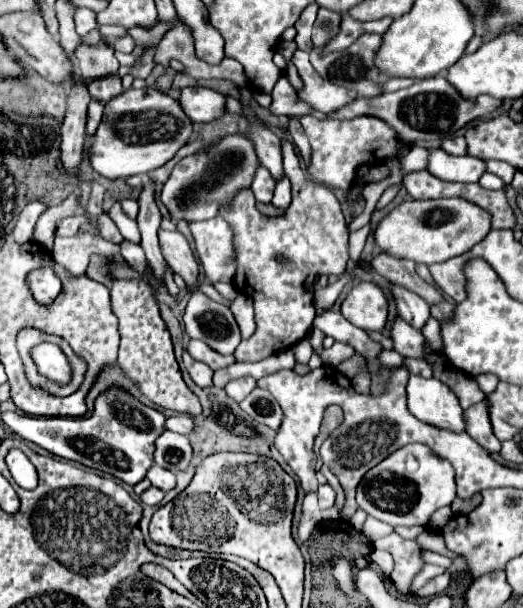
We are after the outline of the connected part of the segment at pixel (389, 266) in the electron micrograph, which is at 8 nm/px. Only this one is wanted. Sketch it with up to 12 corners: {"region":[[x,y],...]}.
{"region":[[379,252],[371,266],[383,278],[419,294],[429,306],[439,290],[415,272],[415,262]]}

